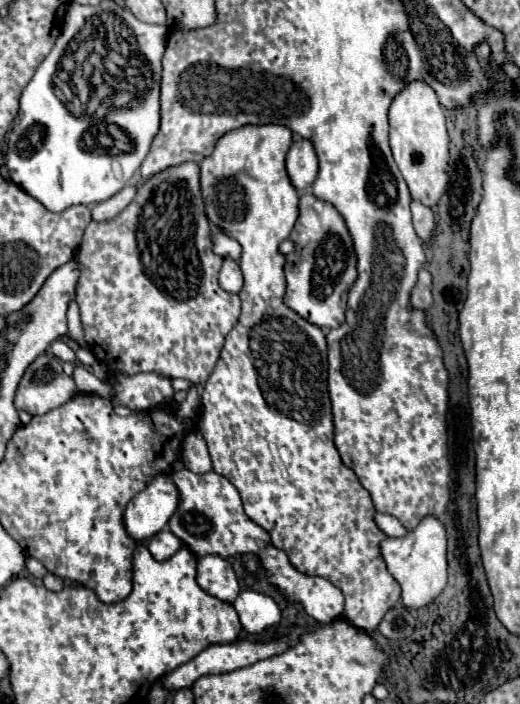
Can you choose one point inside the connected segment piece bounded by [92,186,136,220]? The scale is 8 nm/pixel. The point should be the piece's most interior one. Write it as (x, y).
(112, 206)

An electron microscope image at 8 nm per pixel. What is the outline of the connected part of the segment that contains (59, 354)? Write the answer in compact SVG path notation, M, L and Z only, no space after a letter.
M56 340L56 342L50 346L50 352L52 352L52 356L56 356L56 358L62 360L62 362L76 364L76 356L74 356L74 352L66 346L64 340Z

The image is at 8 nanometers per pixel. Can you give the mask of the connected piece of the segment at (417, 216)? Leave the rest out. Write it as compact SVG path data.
M412 200L412 222L414 230L422 240L428 240L434 232L434 212L418 200Z

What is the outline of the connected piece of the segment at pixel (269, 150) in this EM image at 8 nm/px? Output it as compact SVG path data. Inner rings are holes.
M246 124L242 128L236 128L236 130L230 130L226 132L218 142L216 142L216 148L210 156L206 156L202 162L200 162L200 170L202 170L202 194L204 194L204 202L206 202L206 214L210 212L208 220L220 228L226 236L234 238L240 242L242 246L242 258L240 258L240 270L244 274L244 286L242 290L238 292L240 300L242 300L242 314L234 326L234 330L230 330L230 334L226 336L226 344L220 352L220 358L216 362L216 368L214 372L210 374L208 382L204 384L204 392L200 396L200 420L198 420L198 428L208 444L208 452L210 452L210 458L212 458L212 464L214 464L214 472L228 478L234 488L238 490L240 498L242 498L242 504L244 504L244 512L246 516L256 522L258 526L262 526L268 534L270 534L270 540L272 540L272 546L276 546L278 550L286 552L290 564L306 574L306 576L320 576L320 578L326 578L330 580L334 586L338 586L346 598L346 608L342 612L342 616L366 630L366 632L374 632L378 628L378 624L382 622L384 614L400 600L400 584L392 578L392 574L388 572L388 568L384 566L384 560L382 560L382 554L380 554L380 548L378 544L386 538L384 532L376 526L374 522L374 504L372 504L372 498L368 494L368 490L358 482L356 474L346 468L340 460L340 454L334 446L334 422L332 422L332 408L330 408L330 398L328 398L328 374L326 374L326 336L324 332L310 324L308 320L300 318L294 310L290 310L288 306L284 306L282 302L282 296L284 296L284 290L286 290L286 282L284 282L284 256L278 252L278 246L282 240L286 240L292 232L292 226L298 218L298 192L294 190L288 174L286 174L286 168L284 168L284 158L286 158L286 152L292 144L292 130L286 128L286 126L280 126L280 124Z

